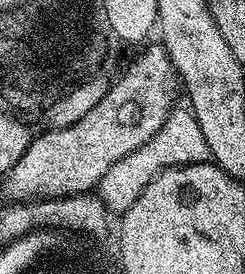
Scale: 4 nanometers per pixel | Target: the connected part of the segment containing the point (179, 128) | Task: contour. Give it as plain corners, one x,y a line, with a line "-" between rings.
172,116
167,118
165,124
161,124
159,131
145,145
137,148
137,152
125,156
120,162
113,164
113,168
109,168
109,172
105,172
105,176
98,184
97,194
103,199
103,205
107,207
108,211
128,210
133,204
133,200
137,200
137,196
141,196
141,192
145,192
147,185
162,170
208,161
209,151
205,144
205,136
201,136
201,128
195,117
186,117

